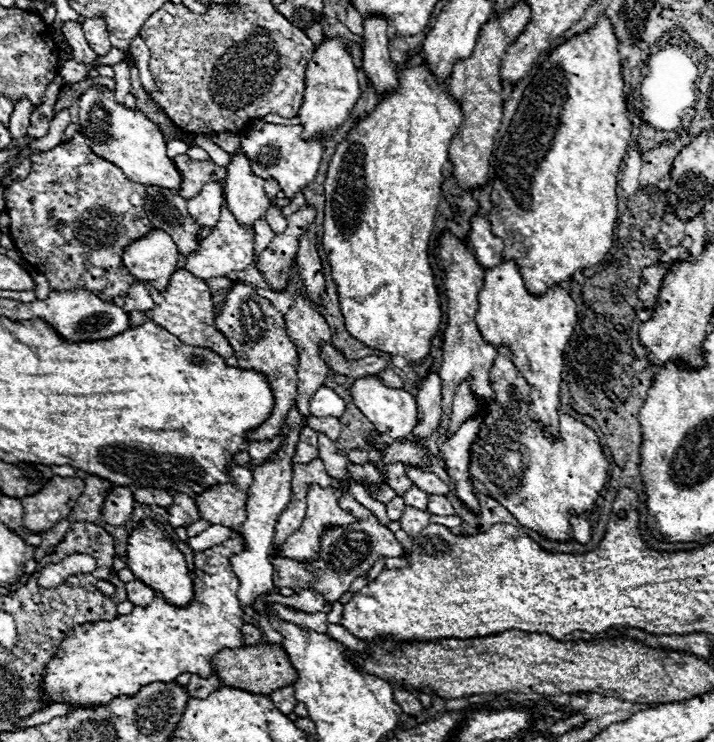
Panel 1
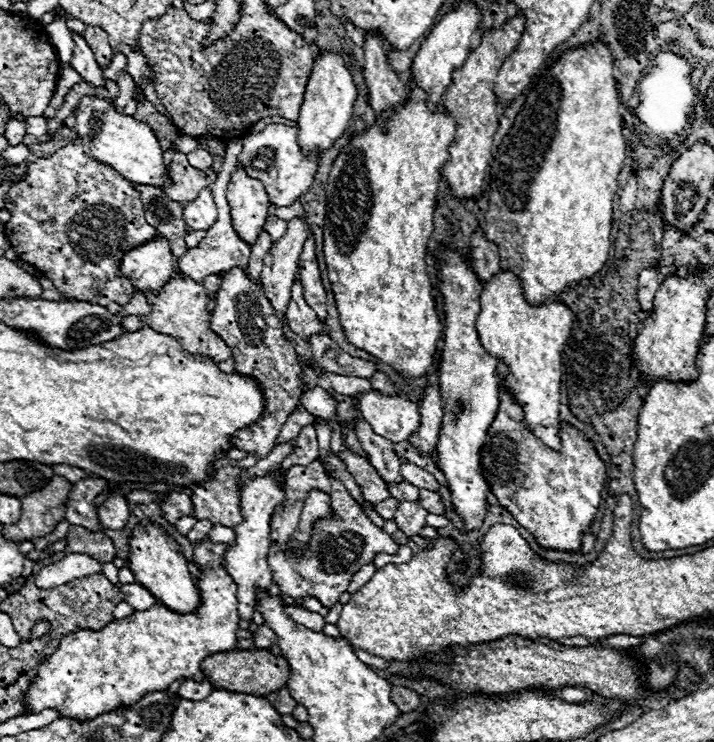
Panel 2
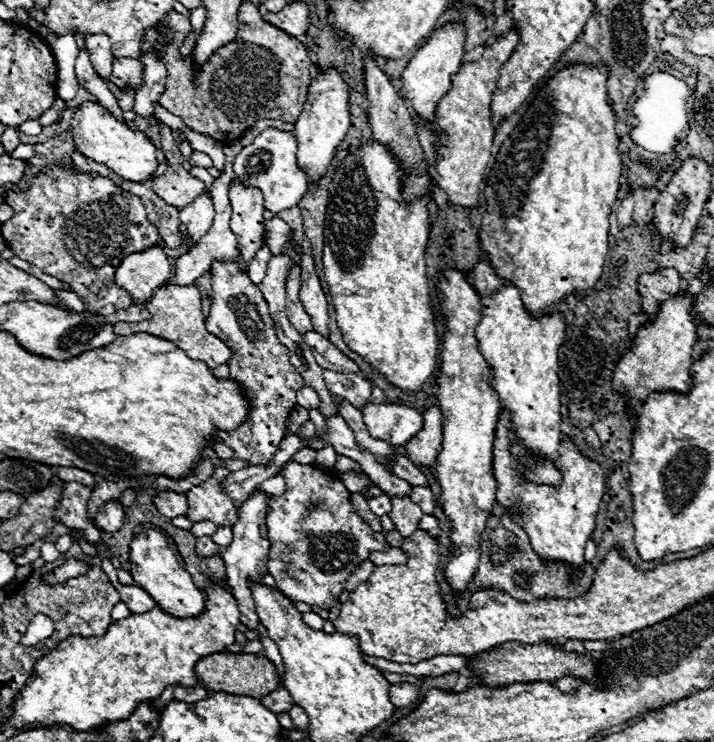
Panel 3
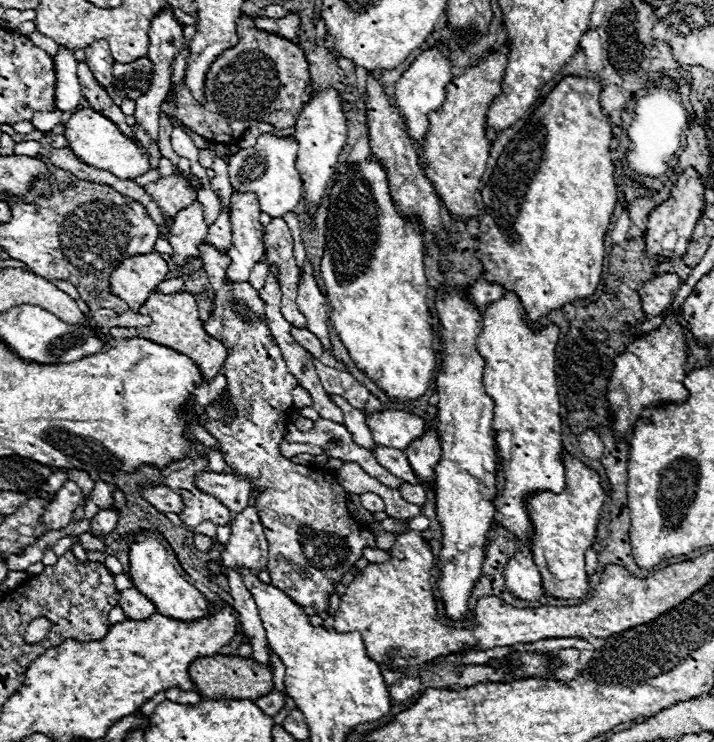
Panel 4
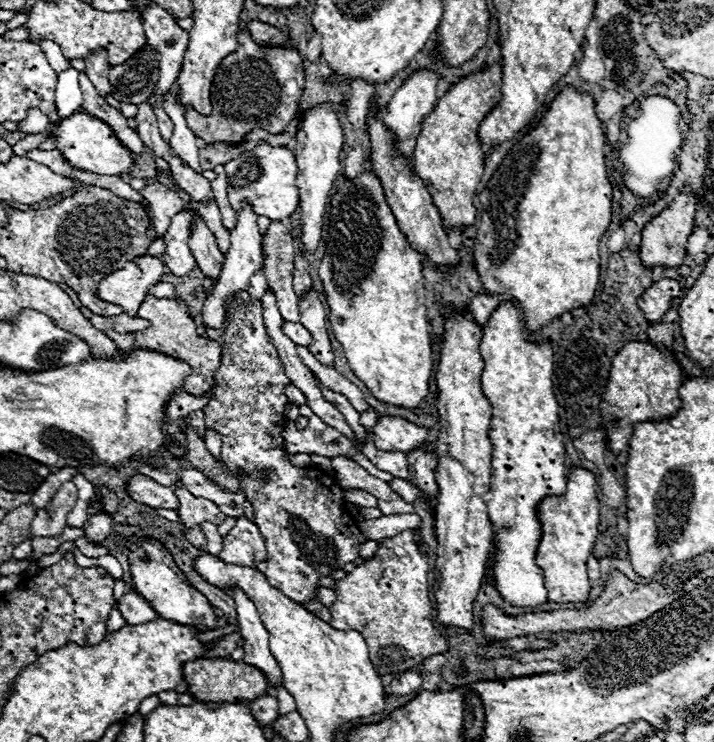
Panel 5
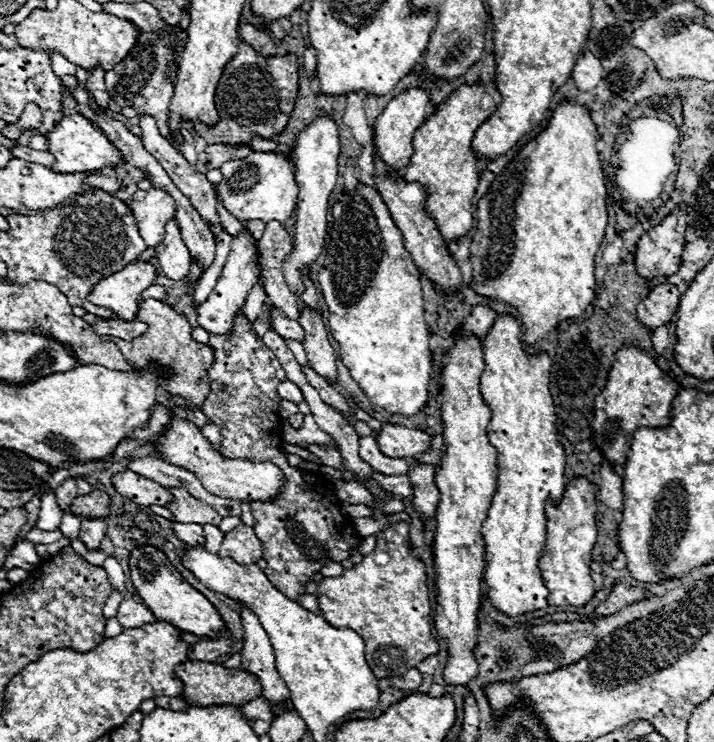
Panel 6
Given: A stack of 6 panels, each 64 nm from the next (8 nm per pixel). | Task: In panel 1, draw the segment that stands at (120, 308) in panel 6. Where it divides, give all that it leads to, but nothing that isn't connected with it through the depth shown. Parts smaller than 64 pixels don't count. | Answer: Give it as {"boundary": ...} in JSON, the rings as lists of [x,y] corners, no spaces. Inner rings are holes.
{"boundary":[[[152,230],[146,238],[132,242],[122,256],[124,266],[138,282],[152,282],[154,288],[162,292],[176,272],[180,254],[166,232]]]}

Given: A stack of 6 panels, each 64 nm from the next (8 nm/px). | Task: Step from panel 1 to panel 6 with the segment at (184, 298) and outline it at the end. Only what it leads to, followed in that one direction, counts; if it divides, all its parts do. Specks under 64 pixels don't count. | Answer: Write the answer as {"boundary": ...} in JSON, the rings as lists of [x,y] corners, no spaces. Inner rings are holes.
{"boundary":[[[148,298],[144,302],[140,302],[140,312],[138,312],[138,320],[148,324],[148,330],[144,336],[136,338],[136,340],[116,340],[114,344],[118,346],[118,350],[124,354],[124,358],[142,370],[148,370],[150,362],[156,362],[160,366],[166,368],[166,374],[162,374],[160,378],[160,386],[170,394],[170,396],[182,396],[190,410],[198,410],[202,406],[202,402],[208,396],[208,368],[214,362],[214,352],[210,346],[204,344],[196,344],[190,338],[190,326],[186,318],[180,318],[170,306],[166,306],[160,300]]]}

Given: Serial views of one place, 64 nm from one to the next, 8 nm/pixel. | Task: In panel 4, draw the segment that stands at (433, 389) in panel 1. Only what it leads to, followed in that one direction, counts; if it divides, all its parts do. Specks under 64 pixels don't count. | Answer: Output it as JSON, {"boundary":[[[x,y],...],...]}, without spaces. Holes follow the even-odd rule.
{"boundary":[[[432,424],[426,426],[426,434],[420,440],[414,440],[408,448],[406,448],[406,458],[416,474],[416,478],[422,484],[434,486],[434,466],[440,460],[440,442],[438,442],[438,434],[434,430]]]}

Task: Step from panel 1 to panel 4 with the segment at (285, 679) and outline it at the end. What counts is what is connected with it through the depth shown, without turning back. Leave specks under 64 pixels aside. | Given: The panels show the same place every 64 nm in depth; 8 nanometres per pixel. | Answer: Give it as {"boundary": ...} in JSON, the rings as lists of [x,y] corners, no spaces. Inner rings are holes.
{"boundary":[[[214,654],[208,658],[198,658],[196,662],[192,662],[192,666],[188,666],[188,674],[190,674],[192,682],[196,682],[196,692],[208,700],[220,700],[220,698],[256,700],[274,690],[272,670],[250,658],[220,656],[220,654]]]}

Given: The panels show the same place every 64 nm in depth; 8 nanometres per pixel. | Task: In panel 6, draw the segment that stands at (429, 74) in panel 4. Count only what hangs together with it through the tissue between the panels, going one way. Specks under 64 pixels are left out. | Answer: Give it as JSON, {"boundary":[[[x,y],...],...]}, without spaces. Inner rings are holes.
{"boundary":[[[412,88],[388,102],[384,112],[378,116],[378,120],[372,124],[372,142],[374,142],[374,154],[390,168],[390,172],[396,172],[398,176],[404,172],[406,164],[412,158],[412,138],[418,126],[426,118],[426,108],[430,104],[428,92],[424,88]]]}

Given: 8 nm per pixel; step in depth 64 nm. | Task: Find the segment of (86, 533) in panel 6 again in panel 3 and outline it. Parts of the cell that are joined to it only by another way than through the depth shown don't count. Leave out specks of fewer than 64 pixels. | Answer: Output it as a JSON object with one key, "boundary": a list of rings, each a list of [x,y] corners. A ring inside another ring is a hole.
{"boundary":[[[108,502],[98,510],[94,522],[102,532],[116,532],[124,524],[124,508],[118,502]]]}

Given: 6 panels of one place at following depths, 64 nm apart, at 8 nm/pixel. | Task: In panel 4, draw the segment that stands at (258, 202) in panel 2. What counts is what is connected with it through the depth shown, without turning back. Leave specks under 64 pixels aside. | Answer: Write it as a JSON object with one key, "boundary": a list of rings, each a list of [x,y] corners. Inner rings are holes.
{"boundary":[[[232,194],[232,246],[228,250],[230,266],[226,270],[228,282],[246,282],[252,268],[264,256],[264,226],[260,224],[260,208],[256,194]]]}

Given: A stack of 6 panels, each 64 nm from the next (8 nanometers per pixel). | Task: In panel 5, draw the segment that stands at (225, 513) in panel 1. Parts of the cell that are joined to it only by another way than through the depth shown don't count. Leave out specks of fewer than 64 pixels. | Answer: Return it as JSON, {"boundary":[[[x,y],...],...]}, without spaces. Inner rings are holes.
{"boundary":[[[206,430],[206,434],[204,434],[204,442],[206,442],[208,450],[214,454],[214,458],[220,460],[220,446],[222,446],[222,438],[220,438],[220,434],[214,434],[212,430]],[[176,488],[176,496],[180,498],[180,506],[176,508],[176,514],[186,528],[192,528],[202,522],[212,522],[218,526],[226,518],[214,502],[208,502],[206,498],[188,496],[188,492],[184,488]]]}

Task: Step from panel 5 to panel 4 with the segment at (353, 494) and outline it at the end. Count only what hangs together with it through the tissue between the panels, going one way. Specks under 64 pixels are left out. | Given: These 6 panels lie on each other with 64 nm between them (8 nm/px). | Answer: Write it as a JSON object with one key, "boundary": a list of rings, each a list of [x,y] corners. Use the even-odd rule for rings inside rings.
{"boundary":[[[370,492],[360,494],[360,504],[362,504],[366,510],[370,510],[370,512],[384,510],[384,502],[382,502],[382,498],[376,496],[376,494],[370,494]]]}

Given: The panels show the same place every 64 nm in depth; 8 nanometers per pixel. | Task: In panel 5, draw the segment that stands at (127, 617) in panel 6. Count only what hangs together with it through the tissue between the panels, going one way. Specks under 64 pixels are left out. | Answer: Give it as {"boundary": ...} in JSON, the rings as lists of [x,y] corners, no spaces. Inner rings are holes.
{"boundary":[[[128,592],[120,598],[118,606],[116,606],[122,614],[122,618],[126,620],[126,624],[144,624],[144,622],[150,622],[156,618],[156,612],[154,608],[138,594],[138,592]]]}

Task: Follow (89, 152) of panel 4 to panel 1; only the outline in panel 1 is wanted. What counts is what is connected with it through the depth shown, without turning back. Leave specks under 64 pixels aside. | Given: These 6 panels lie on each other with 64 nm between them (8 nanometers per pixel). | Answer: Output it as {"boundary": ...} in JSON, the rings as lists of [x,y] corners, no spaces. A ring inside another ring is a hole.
{"boundary":[[[94,86],[86,94],[82,94],[78,102],[78,118],[80,132],[84,132],[88,138],[88,148],[96,156],[112,162],[114,166],[120,166],[120,170],[124,170],[124,174],[132,182],[178,190],[180,174],[174,162],[166,156],[164,136],[158,126],[150,122],[144,114],[128,110],[126,106],[118,106],[114,102],[114,94],[108,88]]]}

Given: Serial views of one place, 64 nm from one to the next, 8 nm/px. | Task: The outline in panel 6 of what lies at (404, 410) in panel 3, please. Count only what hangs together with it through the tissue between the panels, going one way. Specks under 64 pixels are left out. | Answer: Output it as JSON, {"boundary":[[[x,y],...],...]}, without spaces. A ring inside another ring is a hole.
{"boundary":[[[384,424],[382,432],[376,436],[382,454],[392,458],[418,458],[432,448],[430,436],[420,430],[410,430],[398,424]]]}

